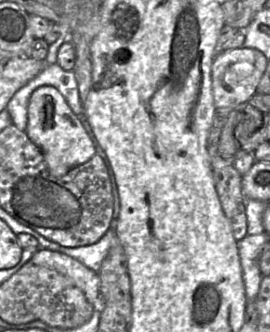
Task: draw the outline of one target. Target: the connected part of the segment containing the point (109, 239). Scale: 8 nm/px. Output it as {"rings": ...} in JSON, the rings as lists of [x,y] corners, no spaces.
{"rings":[[[110,227],[110,229],[103,235],[101,239],[99,239],[97,242],[91,245],[78,246],[78,247],[64,246],[63,248],[61,248],[60,251],[53,248],[43,248],[38,245],[36,247],[23,248],[22,256],[24,255],[26,250],[31,250],[33,248],[36,249],[37,251],[42,249],[57,251],[78,260],[89,269],[96,271],[98,273],[103,260],[109,253],[111,247],[115,244],[118,244],[117,237],[114,232],[114,229],[111,229]]]}

